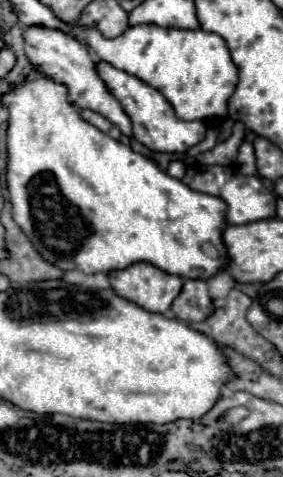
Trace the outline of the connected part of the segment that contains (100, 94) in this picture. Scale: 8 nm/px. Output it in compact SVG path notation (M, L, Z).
M32 26L26 28L24 32L26 38L26 56L32 66L36 66L40 72L46 76L52 76L56 82L62 82L68 86L70 100L80 108L80 110L94 110L108 118L112 124L116 124L124 136L132 136L132 122L128 120L128 114L120 106L120 102L114 98L114 94L108 90L104 80L98 76L96 70L96 60L90 56L88 48L80 44L74 36L68 36L66 32L60 30L50 30L44 26Z

